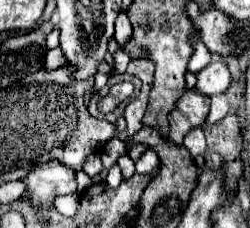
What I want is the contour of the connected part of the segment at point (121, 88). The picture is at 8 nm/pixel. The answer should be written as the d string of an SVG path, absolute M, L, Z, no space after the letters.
M119 81L119 83L113 85L113 87L109 89L109 93L97 103L97 107L99 107L101 113L111 113L121 101L129 99L131 93L133 93L133 83L129 83L129 81Z

